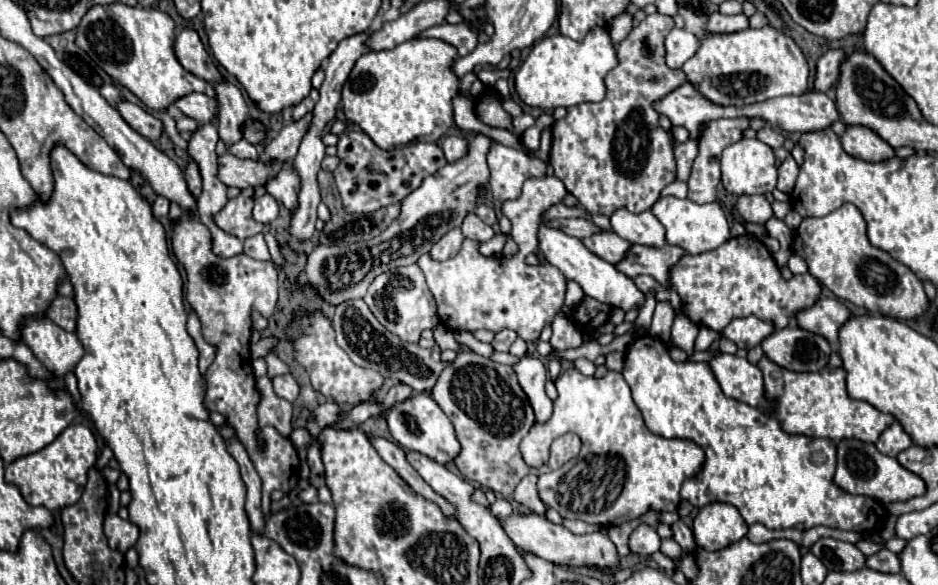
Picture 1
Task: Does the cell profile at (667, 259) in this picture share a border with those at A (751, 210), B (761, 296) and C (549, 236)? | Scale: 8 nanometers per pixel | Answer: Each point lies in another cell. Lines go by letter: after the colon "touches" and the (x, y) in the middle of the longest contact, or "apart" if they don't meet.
A: apart
B: touches (672, 268)
C: touches (623, 272)

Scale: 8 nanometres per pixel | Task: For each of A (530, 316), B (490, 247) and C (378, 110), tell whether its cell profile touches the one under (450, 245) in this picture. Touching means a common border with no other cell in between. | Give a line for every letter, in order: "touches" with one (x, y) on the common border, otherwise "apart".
A: touches (447, 259)
B: apart
C: apart

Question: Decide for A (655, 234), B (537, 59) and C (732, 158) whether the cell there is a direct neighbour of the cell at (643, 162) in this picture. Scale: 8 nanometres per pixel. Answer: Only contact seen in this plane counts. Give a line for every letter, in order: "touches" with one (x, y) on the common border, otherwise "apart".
A: touches (628, 211)
B: touches (604, 83)
C: apart

